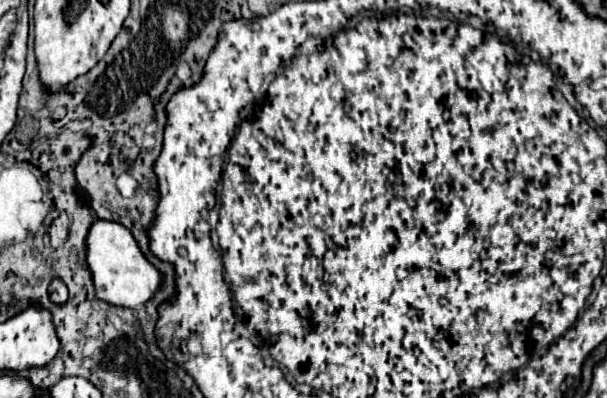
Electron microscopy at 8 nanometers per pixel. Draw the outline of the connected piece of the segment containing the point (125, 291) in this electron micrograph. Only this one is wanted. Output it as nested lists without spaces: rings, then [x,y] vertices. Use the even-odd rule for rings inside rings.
[[[97,219],[89,227],[85,247],[87,247],[85,257],[87,257],[91,277],[93,277],[95,295],[99,299],[103,299],[111,305],[133,309],[153,297],[153,293],[157,291],[157,287],[161,283],[161,273],[145,259],[145,255],[141,253],[139,245],[135,243],[135,239],[127,227],[123,227],[121,223],[115,223],[115,221]]]

